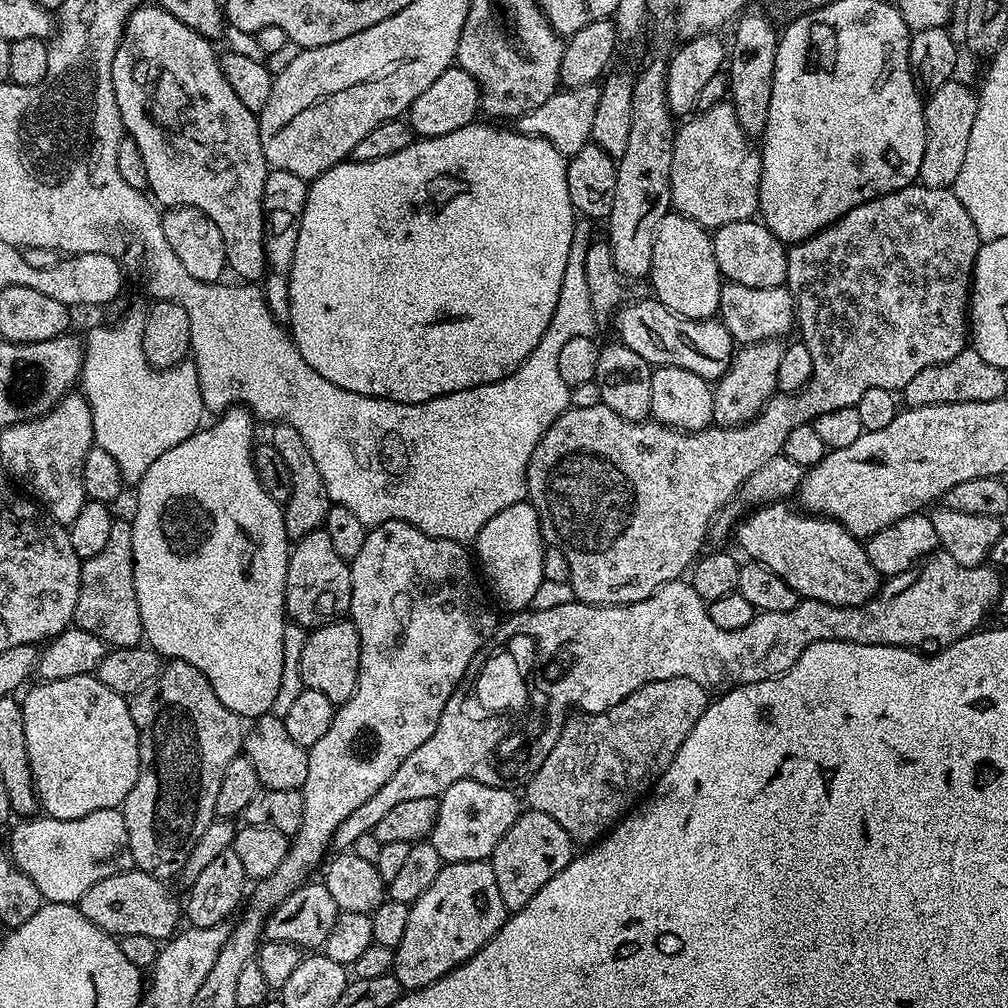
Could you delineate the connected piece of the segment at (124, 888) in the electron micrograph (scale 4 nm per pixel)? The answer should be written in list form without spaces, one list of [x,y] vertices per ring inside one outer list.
[[[139,870],[119,872],[110,874],[110,878],[102,878],[102,882],[94,882],[94,886],[82,894],[78,907],[82,915],[94,922],[94,926],[111,936],[143,934],[151,940],[164,942],[175,936],[182,924],[181,901],[179,904],[172,897],[168,887],[165,881]]]

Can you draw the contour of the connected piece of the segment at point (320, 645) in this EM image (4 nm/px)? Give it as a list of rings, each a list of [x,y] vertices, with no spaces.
[[[341,618],[311,629],[305,638],[301,656],[301,678],[304,687],[319,690],[337,706],[354,694],[360,669],[360,635],[351,619]]]

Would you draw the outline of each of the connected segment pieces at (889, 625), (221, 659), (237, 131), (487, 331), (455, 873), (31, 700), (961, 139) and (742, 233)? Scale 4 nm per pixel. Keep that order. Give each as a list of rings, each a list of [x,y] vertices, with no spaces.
[[[937,550],[931,552],[923,560],[918,561],[910,570],[906,570],[897,576],[887,577],[876,591],[876,595],[871,596],[864,604],[859,604],[853,608],[843,608],[842,606],[830,606],[826,602],[818,602],[817,600],[801,599],[800,603],[794,606],[794,610],[761,612],[749,624],[742,626],[738,630],[722,630],[722,626],[715,624],[708,613],[706,601],[698,598],[698,590],[694,590],[691,582],[684,578],[671,580],[662,586],[658,586],[658,590],[654,590],[654,594],[650,594],[650,598],[642,598],[642,602],[634,602],[633,604],[581,604],[573,602],[566,606],[554,606],[551,610],[532,608],[531,610],[511,613],[507,618],[504,618],[508,620],[501,619],[499,621],[496,633],[494,633],[492,639],[484,645],[482,651],[470,662],[464,679],[461,680],[458,687],[450,694],[434,734],[430,738],[426,738],[426,742],[422,742],[422,746],[418,746],[418,750],[414,750],[414,754],[408,755],[406,762],[402,762],[402,766],[398,766],[398,770],[394,770],[394,774],[390,774],[390,779],[378,790],[378,794],[366,798],[366,802],[362,802],[362,806],[358,806],[358,810],[352,811],[350,818],[346,818],[338,826],[338,830],[334,830],[330,843],[331,847],[336,852],[352,850],[357,838],[361,837],[362,834],[371,832],[374,826],[378,826],[378,822],[394,806],[399,806],[402,802],[411,802],[413,798],[430,798],[431,796],[438,798],[446,789],[454,786],[454,782],[459,780],[473,780],[474,782],[482,782],[486,786],[511,789],[517,785],[527,785],[529,778],[538,770],[538,766],[542,766],[542,762],[546,762],[546,754],[550,754],[550,750],[554,750],[554,742],[558,742],[558,738],[562,734],[564,725],[573,709],[579,710],[584,714],[605,712],[610,710],[610,706],[618,706],[618,702],[622,702],[622,698],[634,694],[634,690],[638,690],[647,684],[691,682],[700,684],[703,688],[709,690],[715,690],[715,688],[720,688],[716,690],[727,690],[729,688],[741,688],[747,684],[762,682],[763,680],[774,680],[786,670],[790,670],[790,666],[794,666],[794,662],[798,662],[798,658],[802,658],[802,654],[814,642],[826,642],[827,640],[841,640],[842,642],[854,642],[855,644],[881,644],[882,646],[898,646],[899,648],[911,649],[915,649],[917,646],[924,646],[920,644],[926,643],[927,640],[933,640],[936,646],[952,644],[955,640],[961,640],[963,636],[968,636],[971,632],[977,631],[985,623],[984,615],[990,610],[992,612],[997,607],[1002,582],[1000,582],[999,574],[995,571],[999,572],[992,566],[962,566],[962,562],[958,562],[955,558],[950,558],[950,554],[946,554],[943,550]]]
[[[237,406],[225,408],[215,417],[212,425],[201,427],[186,442],[178,442],[158,462],[142,474],[140,483],[135,485],[136,492],[136,517],[131,517],[132,549],[134,550],[134,590],[138,598],[138,610],[142,614],[144,627],[144,640],[147,647],[160,653],[161,657],[168,660],[181,660],[190,662],[214,686],[214,694],[218,694],[218,702],[226,706],[233,714],[241,718],[259,718],[269,715],[274,706],[274,698],[278,695],[279,682],[282,679],[282,638],[286,623],[284,610],[284,587],[286,586],[286,570],[288,569],[288,554],[290,541],[284,525],[284,510],[281,505],[266,494],[262,482],[256,473],[254,463],[254,439],[252,440],[252,424],[254,417],[247,408]]]
[[[159,6],[135,8],[126,22],[124,36],[120,39],[120,45],[114,54],[112,63],[114,98],[118,102],[125,133],[136,143],[138,150],[142,150],[142,160],[146,162],[147,191],[150,193],[151,199],[165,209],[179,206],[202,210],[202,214],[206,214],[210,218],[210,222],[214,222],[214,226],[218,226],[218,230],[222,230],[228,257],[248,256],[252,251],[260,254],[264,251],[264,233],[266,231],[264,226],[264,183],[270,171],[266,158],[262,154],[260,121],[257,113],[251,112],[242,102],[242,98],[238,98],[238,94],[234,94],[234,86],[230,86],[230,82],[226,82],[220,69],[220,56],[212,48],[215,48],[213,41],[190,30],[190,26],[186,26],[186,22],[174,18],[174,14],[170,14],[165,8]]]
[[[473,122],[462,126],[458,130],[450,130],[450,134],[413,139],[412,144],[406,146],[406,150],[398,150],[398,154],[390,154],[386,158],[377,158],[375,162],[354,162],[349,158],[343,164],[334,165],[330,170],[326,170],[319,176],[317,180],[309,183],[308,197],[306,198],[306,206],[302,214],[298,242],[296,243],[294,258],[292,259],[292,268],[288,271],[290,302],[288,303],[287,323],[290,325],[290,335],[293,340],[297,342],[308,340],[306,352],[312,363],[317,366],[328,364],[326,375],[330,382],[334,382],[334,386],[342,386],[342,390],[347,392],[377,396],[383,400],[393,400],[403,404],[421,404],[427,400],[445,396],[448,392],[466,390],[467,388],[482,386],[483,384],[493,384],[502,378],[506,378],[532,353],[534,346],[538,346],[542,334],[546,334],[546,326],[550,326],[550,318],[554,318],[554,306],[558,306],[558,290],[562,290],[562,274],[566,274],[566,258],[570,254],[572,232],[576,228],[578,219],[577,213],[570,202],[570,190],[566,186],[568,160],[553,144],[542,138],[528,136],[525,132],[517,132],[511,127],[508,127],[509,129],[495,128],[492,124],[480,123]]]
[[[488,860],[445,863],[438,878],[434,878],[429,888],[417,900],[412,901],[408,913],[410,919],[406,922],[406,934],[399,946],[394,949],[396,957],[391,970],[391,975],[398,978],[401,989],[404,990],[430,986],[438,978],[450,974],[450,970],[454,970],[459,964],[465,964],[475,952],[486,946],[486,942],[490,942],[490,938],[496,936],[496,932],[504,925],[506,919],[502,894],[498,894],[498,882]]]
[[[95,675],[36,682],[24,694],[20,709],[22,710],[22,722],[26,726],[26,750],[30,754],[32,777],[36,783],[36,795],[40,798],[41,809],[56,820],[73,820],[74,818],[82,818],[86,814],[94,814],[98,810],[120,808],[124,799],[130,794],[134,782],[138,782],[138,774],[140,773],[140,739],[138,738],[138,730],[134,726],[129,701],[114,690],[110,690],[110,686],[106,686],[101,680],[96,679]]]
[[[953,78],[942,82],[938,90],[927,97],[924,106],[924,121],[926,122],[926,154],[922,154],[922,166],[918,177],[919,183],[928,188],[951,188],[962,171],[962,162],[966,162],[966,146],[970,143],[970,129],[974,127],[974,118],[978,114],[978,96],[960,81]]]
[[[759,219],[730,222],[726,226],[715,229],[711,237],[714,258],[718,262],[718,270],[725,281],[759,288],[783,288],[787,285],[788,248],[784,241],[778,239]]]

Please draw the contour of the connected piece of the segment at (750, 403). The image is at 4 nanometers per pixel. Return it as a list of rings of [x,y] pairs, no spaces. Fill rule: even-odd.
[[[783,339],[763,340],[745,344],[735,349],[732,365],[715,381],[712,390],[712,424],[735,428],[753,420],[768,405],[768,399],[778,392],[778,366],[782,366],[782,354],[786,347]]]

